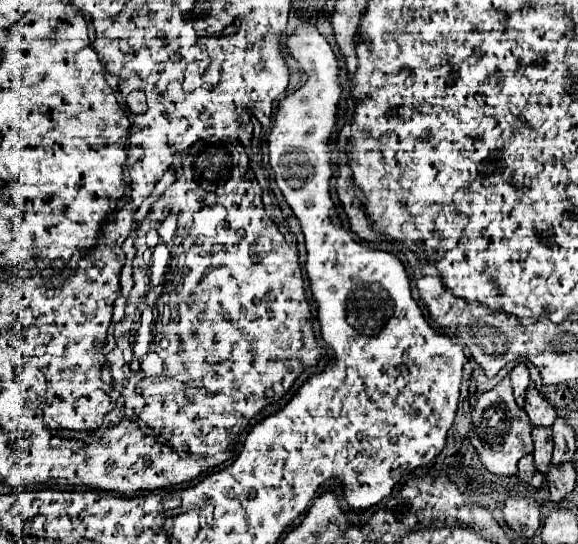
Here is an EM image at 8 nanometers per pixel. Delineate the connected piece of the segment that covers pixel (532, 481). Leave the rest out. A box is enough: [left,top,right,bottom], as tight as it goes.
[518,455,544,489]

